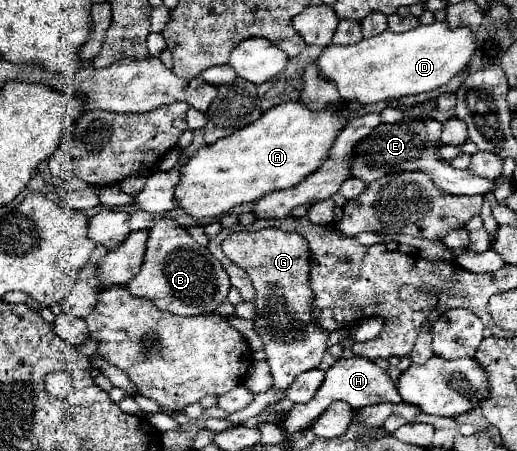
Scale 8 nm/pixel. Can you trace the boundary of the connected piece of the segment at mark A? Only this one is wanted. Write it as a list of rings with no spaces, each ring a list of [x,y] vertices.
[[[282,103],[278,107],[272,107],[270,111],[262,113],[262,117],[230,137],[218,139],[214,145],[206,145],[198,149],[186,165],[180,169],[180,181],[174,189],[174,199],[178,201],[178,207],[190,213],[198,225],[208,225],[222,213],[228,213],[236,205],[248,203],[248,201],[258,201],[260,197],[272,193],[272,191],[282,191],[298,185],[304,177],[314,173],[326,159],[328,149],[332,147],[336,135],[342,131],[346,123],[348,111],[344,105],[338,109],[326,109],[326,111],[310,111],[302,103]]]

